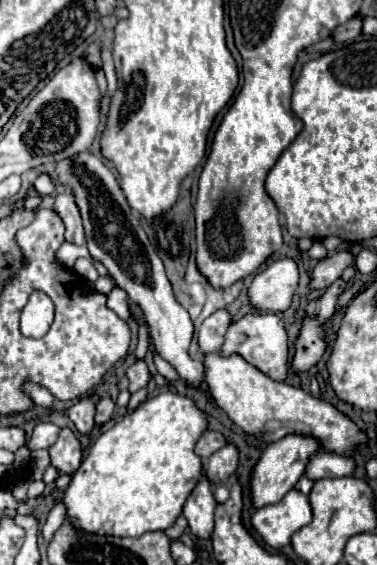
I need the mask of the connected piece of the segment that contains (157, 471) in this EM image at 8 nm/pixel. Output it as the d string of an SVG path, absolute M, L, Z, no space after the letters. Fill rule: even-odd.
M162 392L154 398L148 398L92 444L86 460L74 472L70 488L64 494L68 520L78 524L78 528L84 532L98 532L104 536L138 538L146 532L170 528L182 514L186 498L202 476L202 458L196 456L194 446L206 430L206 414L192 398L174 392Z

